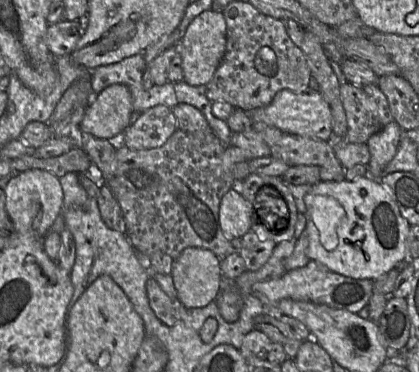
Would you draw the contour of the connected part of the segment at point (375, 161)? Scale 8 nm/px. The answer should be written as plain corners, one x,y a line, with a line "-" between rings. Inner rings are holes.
394,120
368,139
366,142
370,152
370,160
367,164
368,176
380,178
384,175
385,167
397,152
402,131

